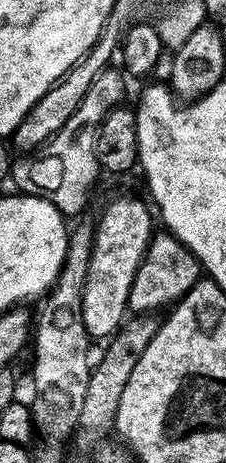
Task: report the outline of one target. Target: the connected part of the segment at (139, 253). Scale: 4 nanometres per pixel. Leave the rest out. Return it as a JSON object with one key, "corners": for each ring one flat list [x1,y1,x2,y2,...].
{"corners":[[117,198,113,202,113,210,102,216,101,223,96,223,91,268,87,272,83,296,83,324,90,339,110,339,127,318,131,284,149,246,149,240,155,233,154,215,150,207,146,206,137,198]]}

